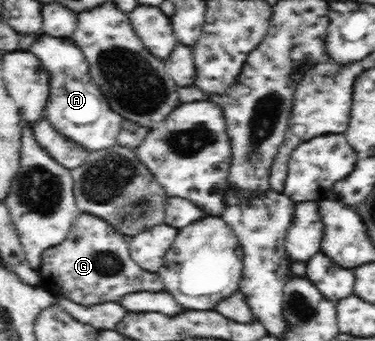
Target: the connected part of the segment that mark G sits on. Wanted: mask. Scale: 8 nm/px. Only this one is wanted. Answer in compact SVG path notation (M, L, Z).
M80 213L73 220L69 235L60 244L43 252L38 271L41 275L40 286L44 290L62 294L66 299L85 307L108 302L120 303L126 295L132 293L158 293L166 290L158 273L148 272L132 260L128 237L119 233L102 217L90 213Z

